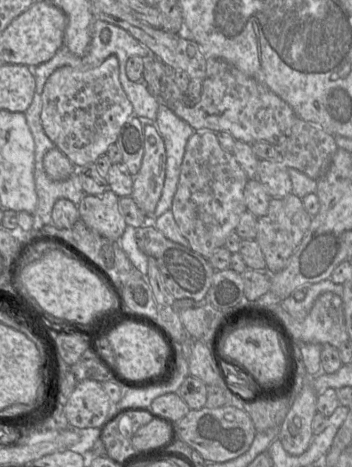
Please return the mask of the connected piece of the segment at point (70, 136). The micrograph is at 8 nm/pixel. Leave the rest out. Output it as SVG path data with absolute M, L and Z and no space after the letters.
M111 55L93 69L80 70L63 66L54 71L46 81L42 92L42 127L48 138L76 168L95 163L101 155L106 154L108 147L116 143L123 125L134 115L133 106L120 83L119 71L118 58Z

